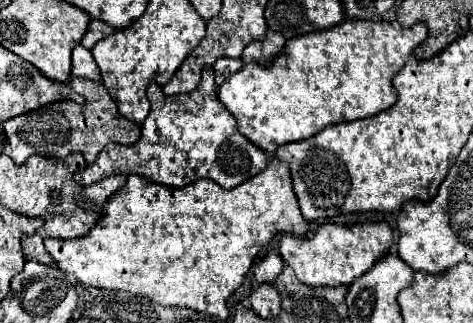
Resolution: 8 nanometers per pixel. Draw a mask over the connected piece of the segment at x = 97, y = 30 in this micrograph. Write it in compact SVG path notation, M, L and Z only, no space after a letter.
M93 19L91 25L89 25L89 29L87 29L87 33L85 33L85 37L83 37L83 41L81 41L81 45L87 47L87 49L93 49L93 45L95 45L99 39L103 39L103 37L107 37L107 35L111 35L111 33L115 33L115 29L113 29L111 25Z

